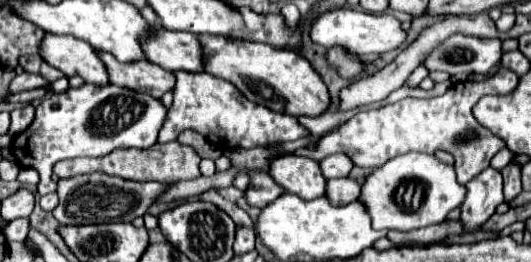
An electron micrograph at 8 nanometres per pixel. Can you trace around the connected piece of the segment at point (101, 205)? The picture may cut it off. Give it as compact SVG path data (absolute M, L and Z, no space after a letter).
M85 174L77 178L63 178L57 182L59 206L53 210L53 216L65 226L79 224L103 224L103 222L133 222L137 216L143 216L151 206L153 198L165 190L165 184L159 182L129 182L113 178L107 174Z

